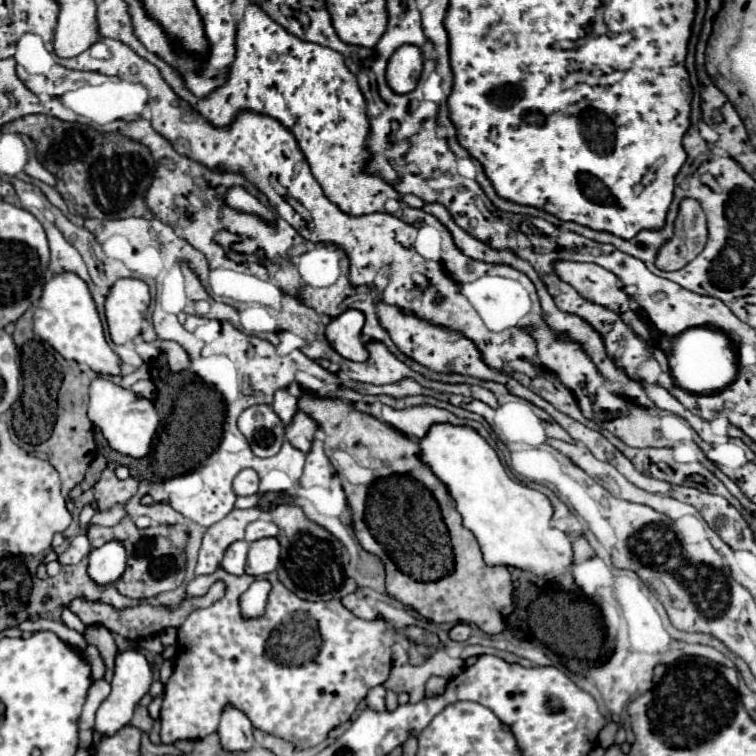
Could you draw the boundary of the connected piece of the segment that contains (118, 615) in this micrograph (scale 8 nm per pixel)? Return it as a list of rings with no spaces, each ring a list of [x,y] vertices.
[[[212,588],[210,594],[200,596],[200,598],[188,598],[182,600],[176,608],[168,608],[168,606],[150,606],[150,604],[138,604],[138,606],[130,606],[130,608],[114,608],[112,604],[106,604],[102,600],[86,600],[86,598],[74,598],[68,604],[68,610],[74,612],[86,626],[92,624],[102,624],[104,628],[108,628],[112,634],[120,634],[128,640],[136,640],[140,642],[142,638],[148,636],[158,636],[160,632],[164,632],[166,628],[180,628],[184,624],[184,620],[190,616],[190,612],[194,612],[196,608],[208,608],[210,604],[214,604],[216,600],[220,600],[224,594],[224,590],[220,588],[220,592],[216,592],[216,588]]]

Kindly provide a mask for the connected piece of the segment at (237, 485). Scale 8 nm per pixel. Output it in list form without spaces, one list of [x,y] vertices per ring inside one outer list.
[[[250,468],[242,470],[236,478],[234,478],[234,494],[236,496],[252,496],[258,492],[258,474]]]

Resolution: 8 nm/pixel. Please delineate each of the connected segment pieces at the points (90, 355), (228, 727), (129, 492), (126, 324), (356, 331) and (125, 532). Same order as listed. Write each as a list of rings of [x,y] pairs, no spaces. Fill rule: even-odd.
[[[70,272],[58,274],[46,282],[38,308],[34,312],[34,332],[66,360],[76,360],[78,364],[86,364],[90,370],[102,376],[120,374],[122,362],[112,352],[112,348],[104,338],[104,328],[98,318],[98,312],[86,282],[82,282],[76,274],[70,274]]]
[[[236,708],[224,710],[224,714],[220,718],[220,726],[218,726],[218,736],[220,736],[222,750],[226,750],[226,752],[250,750],[256,744],[254,728],[252,728],[250,720],[244,716],[244,712],[240,712]]]
[[[106,468],[94,484],[94,502],[100,512],[110,510],[114,504],[128,502],[138,492],[138,480],[118,480],[112,468]]]
[[[120,278],[106,298],[106,322],[114,344],[132,342],[140,334],[144,312],[150,306],[148,284],[138,278]]]
[[[346,310],[338,318],[332,318],[326,326],[328,344],[346,360],[366,362],[368,350],[360,340],[360,332],[364,326],[364,314],[360,310]]]
[[[124,518],[124,520],[120,520],[120,524],[112,526],[112,528],[92,524],[86,534],[88,534],[88,540],[92,546],[102,546],[110,540],[118,540],[126,548],[126,554],[128,554],[126,570],[114,582],[114,588],[122,596],[152,598],[152,596],[158,596],[160,592],[178,588],[180,582],[184,580],[184,568],[186,568],[184,546],[186,546],[188,534],[182,530],[174,530],[170,526],[150,526],[146,530],[140,530],[134,526],[134,522],[130,518]]]

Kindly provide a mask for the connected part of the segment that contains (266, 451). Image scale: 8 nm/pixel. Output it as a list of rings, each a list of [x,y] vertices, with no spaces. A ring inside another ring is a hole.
[[[250,406],[238,418],[238,428],[246,436],[252,452],[260,458],[276,456],[284,442],[284,424],[272,406]]]

